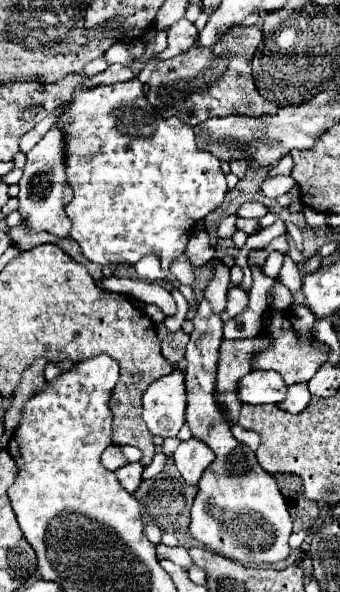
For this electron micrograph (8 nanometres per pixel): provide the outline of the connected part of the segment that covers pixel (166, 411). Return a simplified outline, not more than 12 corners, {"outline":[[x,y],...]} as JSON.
{"outline":[[183,373],[151,383],[143,421],[153,435],[175,437],[185,423]]}

